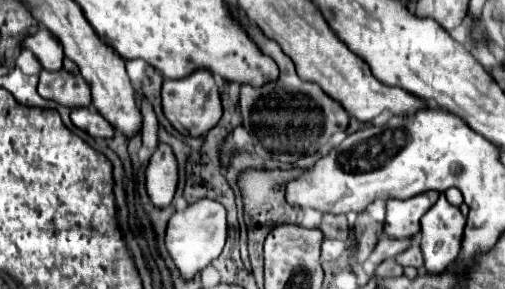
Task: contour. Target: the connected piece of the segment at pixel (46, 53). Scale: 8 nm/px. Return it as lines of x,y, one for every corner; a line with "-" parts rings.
40,28
36,34
28,36
24,40
24,48
32,50
36,54
36,58
40,60
44,70
58,72
62,68
62,60
64,60
62,44
58,38
52,36
52,32
48,28

